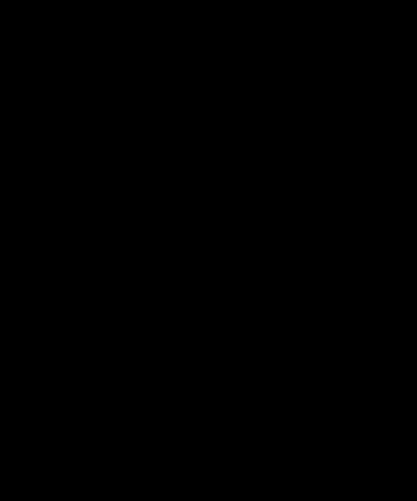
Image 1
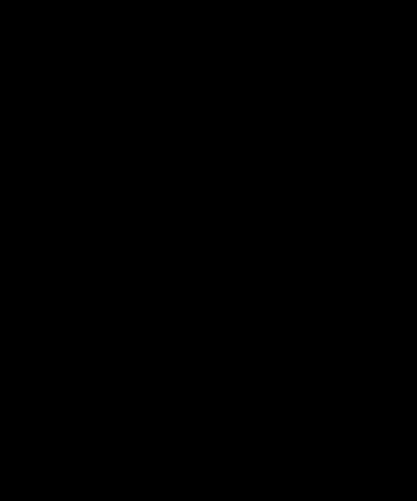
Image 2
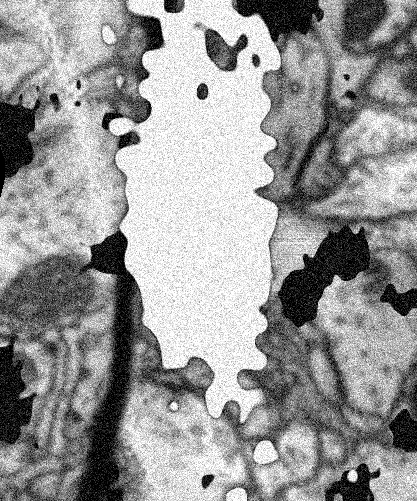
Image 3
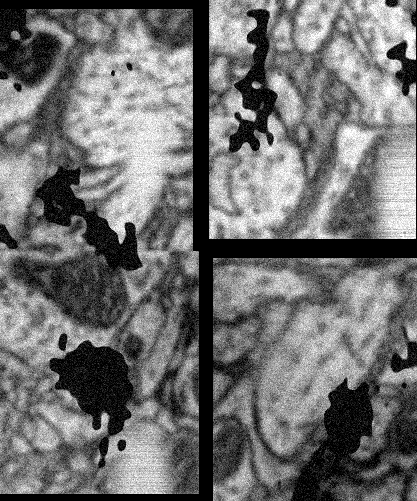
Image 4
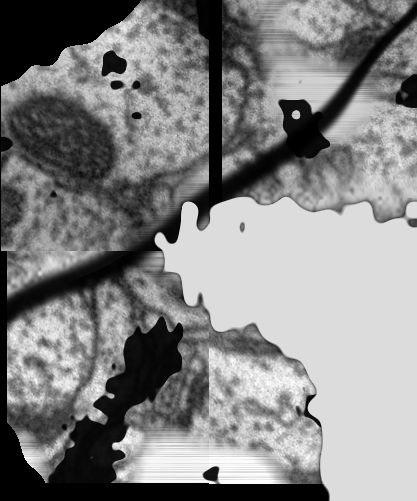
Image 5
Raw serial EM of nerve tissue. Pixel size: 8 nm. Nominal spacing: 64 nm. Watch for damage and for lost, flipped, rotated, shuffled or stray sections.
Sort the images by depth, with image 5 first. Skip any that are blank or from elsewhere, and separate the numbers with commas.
5, 3, 4

